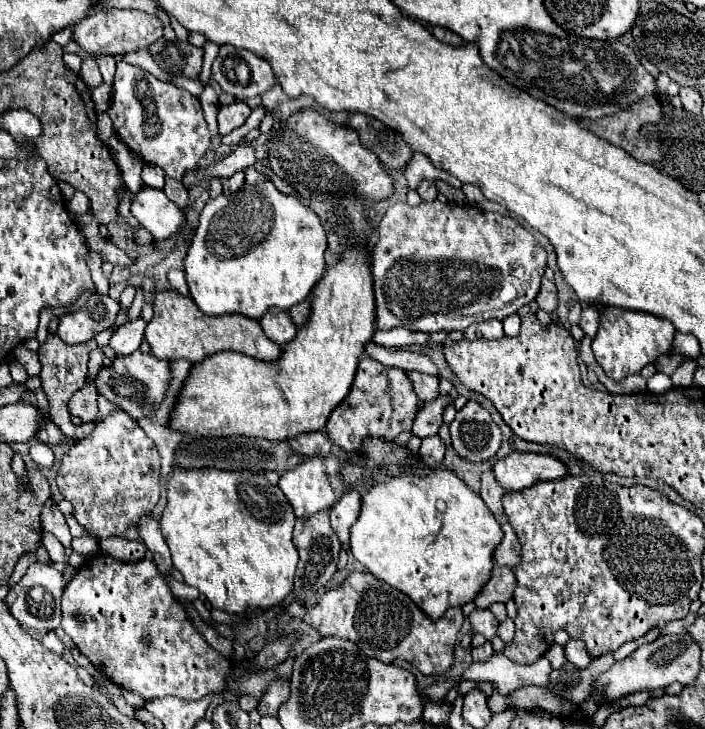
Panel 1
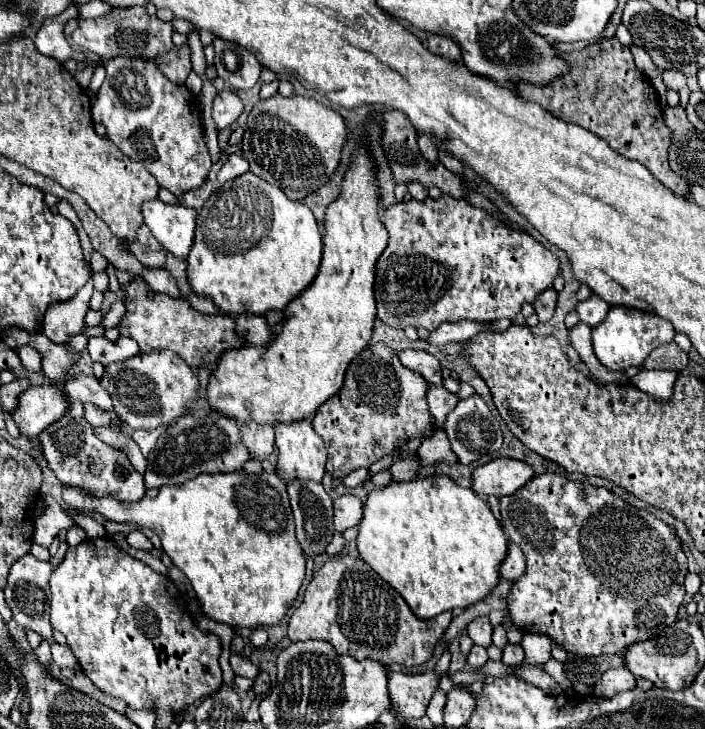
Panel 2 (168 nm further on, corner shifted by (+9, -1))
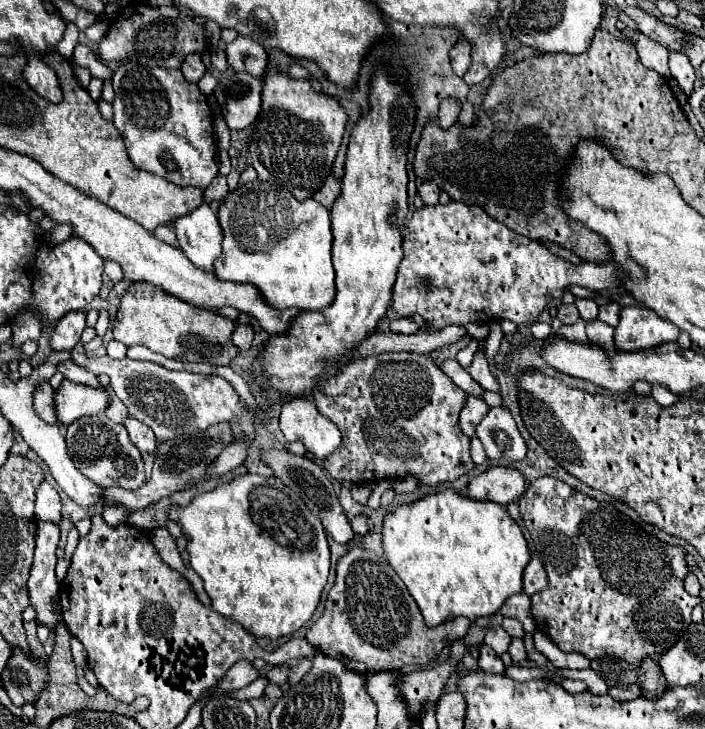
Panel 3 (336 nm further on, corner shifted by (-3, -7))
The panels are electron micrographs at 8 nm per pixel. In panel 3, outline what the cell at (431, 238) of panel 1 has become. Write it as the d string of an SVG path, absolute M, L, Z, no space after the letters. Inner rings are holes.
M450 201L446 205L420 207L414 211L408 227L404 229L404 259L398 267L398 277L394 283L392 309L400 317L420 315L430 321L434 329L444 329L446 325L468 325L468 323L492 323L492 321L514 321L520 325L532 325L538 315L550 305L550 301L560 299L568 287L580 285L590 291L600 291L604 287L620 287L616 281L614 263L568 263L566 259L554 255L546 245L536 239L516 235L504 223L492 219L482 207Z

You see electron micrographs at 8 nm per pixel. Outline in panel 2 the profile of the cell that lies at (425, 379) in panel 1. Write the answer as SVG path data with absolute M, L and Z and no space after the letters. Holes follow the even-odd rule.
M430 385L428 389L428 405L430 405L430 413L436 421L436 427L444 427L444 421L448 417L448 413L454 409L454 405L458 403L458 397L450 391L446 391L444 387L436 387Z

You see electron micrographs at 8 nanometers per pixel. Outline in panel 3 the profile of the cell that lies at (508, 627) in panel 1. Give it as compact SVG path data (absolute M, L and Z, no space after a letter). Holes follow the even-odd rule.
M512 639L508 653L512 655L512 661L514 661L514 663L522 663L522 661L526 659L526 649L524 649L522 639Z

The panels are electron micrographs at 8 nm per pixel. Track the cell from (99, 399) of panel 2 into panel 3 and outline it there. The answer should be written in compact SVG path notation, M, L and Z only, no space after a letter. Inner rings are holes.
M74 361L60 363L60 365L58 365L58 371L60 371L66 379L70 379L70 381L74 381L74 383L80 383L80 385L86 385L86 387L92 387L92 389L98 389L98 391L104 389L102 383L100 383L100 379L98 379L94 373L90 373L88 369L76 365Z

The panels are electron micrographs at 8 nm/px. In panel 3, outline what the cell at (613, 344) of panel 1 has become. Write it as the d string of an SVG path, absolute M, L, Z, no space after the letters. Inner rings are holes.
M634 305L622 309L614 343L618 351L642 351L666 341L676 341L678 335L680 329L672 321L658 317L652 309Z

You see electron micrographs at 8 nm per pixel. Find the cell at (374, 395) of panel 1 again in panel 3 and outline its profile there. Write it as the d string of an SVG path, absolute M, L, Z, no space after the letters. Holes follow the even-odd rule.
M380 353L380 355L372 355L372 357L364 357L364 359L354 359L348 367L342 369L342 373L334 375L332 379L324 381L324 387L318 387L314 393L314 403L318 407L318 411L330 419L332 423L338 425L340 433L342 433L342 443L336 451L336 455L332 455L332 459L328 463L324 463L326 471L336 479L336 481L352 481L352 483L378 483L380 479L386 477L406 477L406 475L416 475L420 477L422 485L438 485L438 483L446 483L446 481L454 481L466 473L470 473L474 469L474 463L470 459L468 447L470 447L470 439L464 437L464 433L458 427L458 413L460 407L464 405L464 391L460 391L446 375L440 375L438 365L428 357L428 355L412 355L412 353Z

